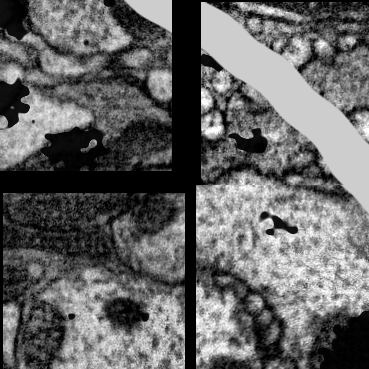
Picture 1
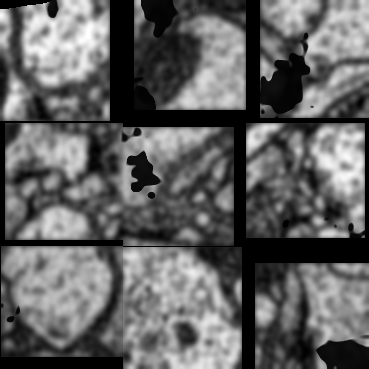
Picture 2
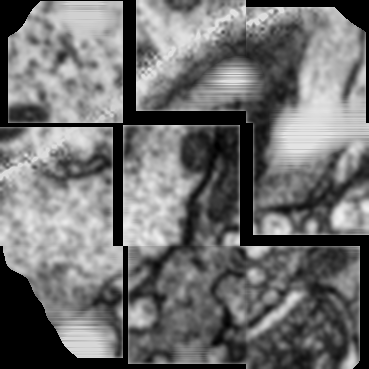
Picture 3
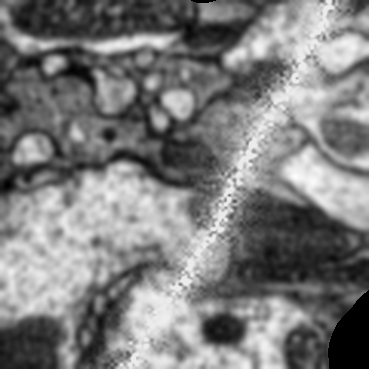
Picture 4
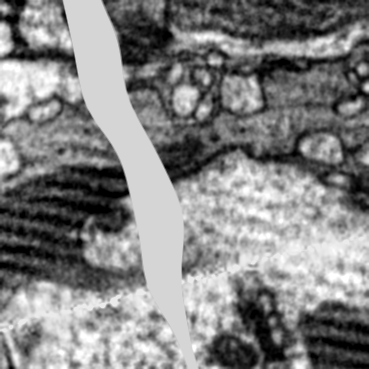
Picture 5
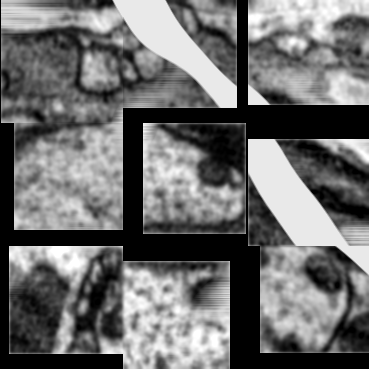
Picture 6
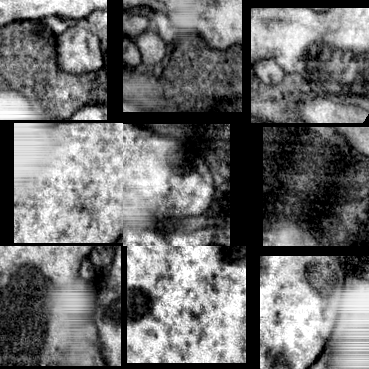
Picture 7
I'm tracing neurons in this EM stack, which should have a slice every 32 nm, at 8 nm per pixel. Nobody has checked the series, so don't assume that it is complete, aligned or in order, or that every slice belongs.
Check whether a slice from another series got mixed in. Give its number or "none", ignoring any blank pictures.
2

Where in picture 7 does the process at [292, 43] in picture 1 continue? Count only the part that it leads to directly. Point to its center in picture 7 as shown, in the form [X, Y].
[78, 52]

